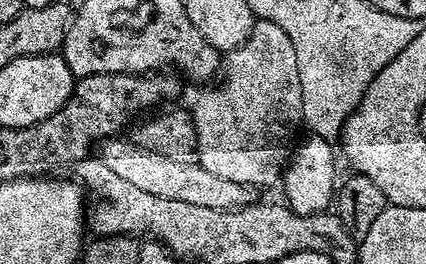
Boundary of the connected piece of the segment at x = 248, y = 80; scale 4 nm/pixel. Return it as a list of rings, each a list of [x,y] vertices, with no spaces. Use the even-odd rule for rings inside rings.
[[[255,20],[245,43],[225,54],[220,80],[214,84],[206,87],[211,89],[204,90],[192,104],[198,140],[197,164],[202,165],[204,171],[212,171],[212,175],[220,175],[220,179],[232,179],[232,183],[255,187],[277,186],[290,160],[292,146],[299,136],[298,124],[301,123],[304,112],[296,50],[292,47],[292,39],[288,39],[284,32],[284,27],[276,27],[276,23],[271,21]]]

